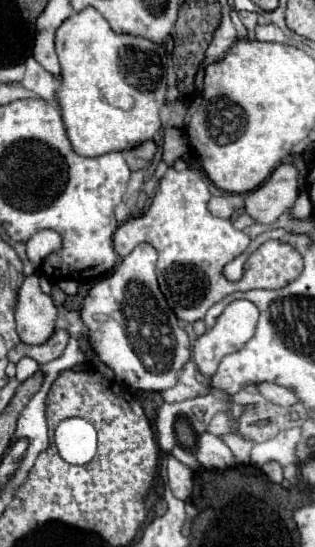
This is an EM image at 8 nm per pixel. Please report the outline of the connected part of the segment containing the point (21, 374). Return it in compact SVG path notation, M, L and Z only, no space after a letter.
M22 358L18 364L16 364L16 378L20 382L24 382L26 378L30 378L34 372L38 370L38 362L32 360L32 358Z

